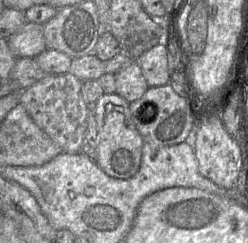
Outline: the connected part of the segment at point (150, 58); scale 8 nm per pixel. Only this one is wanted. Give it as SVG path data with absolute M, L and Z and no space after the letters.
M157 44L141 54L136 60L149 87L169 84L167 46Z

